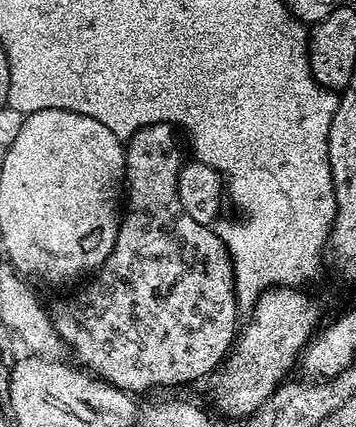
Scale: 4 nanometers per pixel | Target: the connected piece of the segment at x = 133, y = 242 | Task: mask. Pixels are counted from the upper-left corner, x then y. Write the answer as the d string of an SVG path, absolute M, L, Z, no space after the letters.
M152 123L150 127L140 127L134 135L129 136L127 140L127 146L125 147L125 183L127 184L127 199L129 195L129 204L124 204L123 214L119 219L119 226L117 229L117 240L113 246L113 251L105 258L105 264L102 267L98 267L95 274L92 276L93 279L90 283L85 283L82 286L84 295L78 296L77 300L72 300L70 304L59 305L58 308L53 306L51 303L48 304L47 310L49 312L49 320L53 322L53 327L57 331L57 335L61 338L62 344L66 348L70 347L71 350L77 354L76 362L84 365L86 368L92 369L100 378L106 381L113 381L119 384L121 390L130 393L138 393L137 391L149 391L152 387L181 387L184 383L193 383L196 379L201 379L212 376L214 371L224 362L225 356L229 354L238 334L239 334L239 322L237 323L237 314L239 314L239 308L237 306L237 293L233 290L233 259L229 255L228 249L225 247L225 242L221 240L220 234L212 226L195 221L195 217L191 217L191 213L187 213L187 209L183 209L183 201L179 201L177 196L177 175L180 173L183 166L183 158L181 159L181 151L177 148L177 139L175 136L174 128L168 123Z

